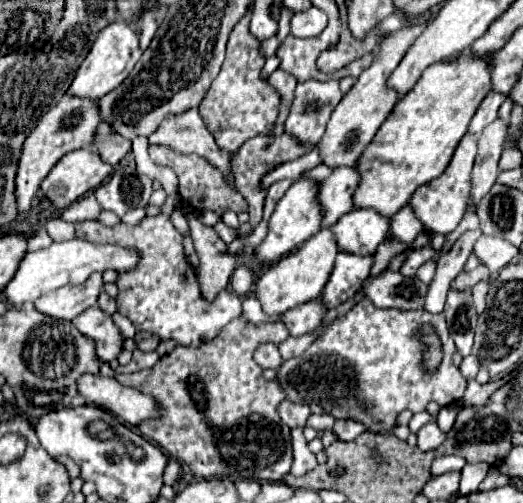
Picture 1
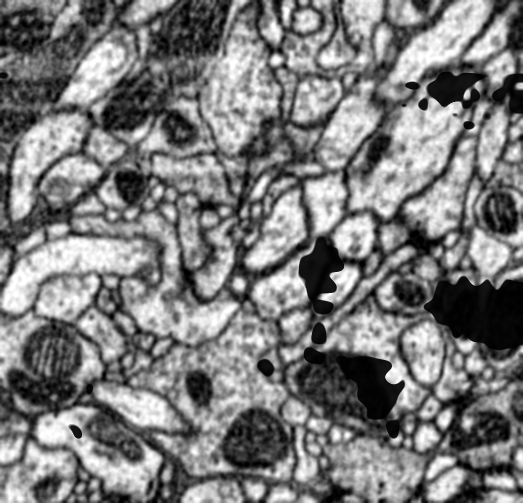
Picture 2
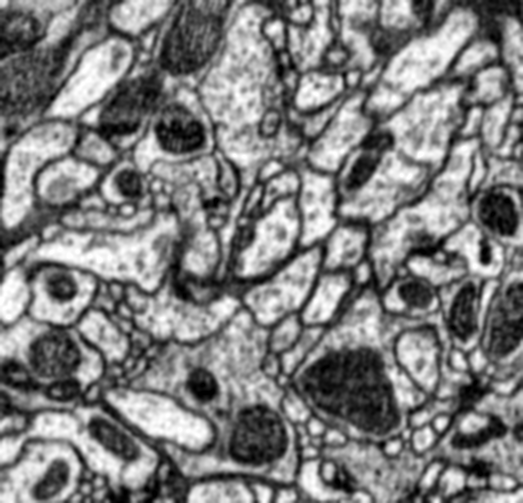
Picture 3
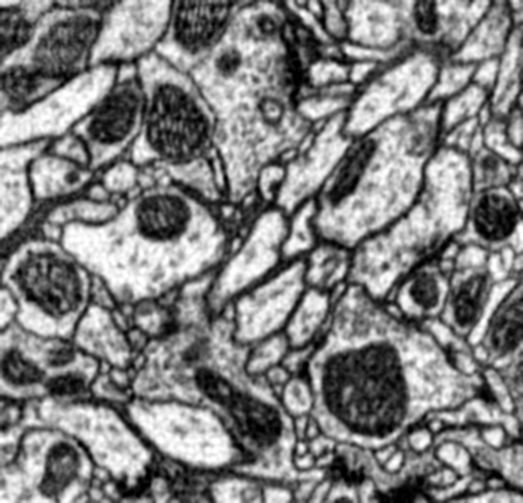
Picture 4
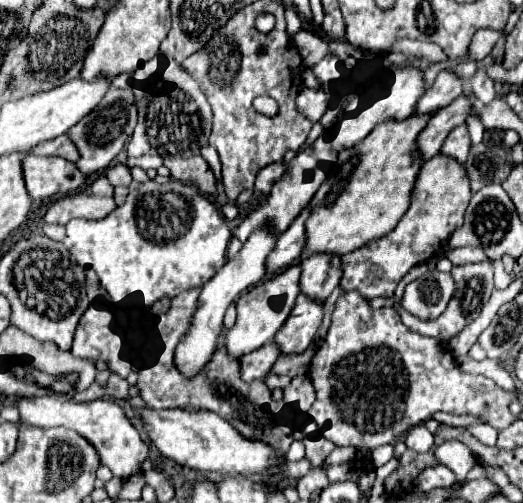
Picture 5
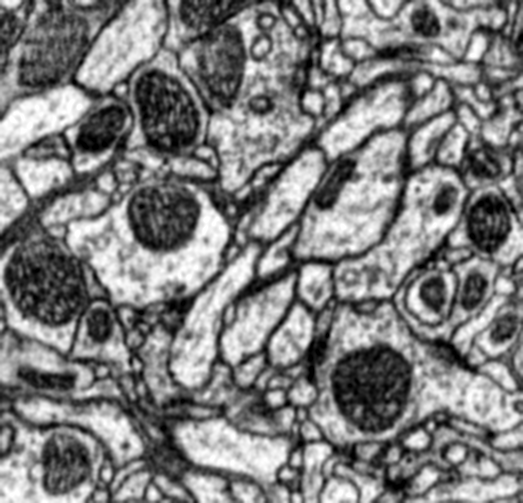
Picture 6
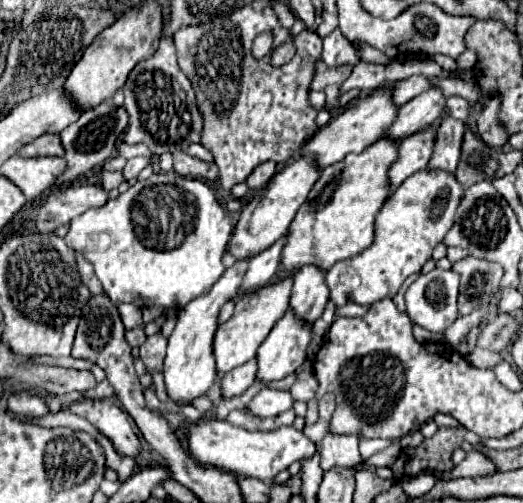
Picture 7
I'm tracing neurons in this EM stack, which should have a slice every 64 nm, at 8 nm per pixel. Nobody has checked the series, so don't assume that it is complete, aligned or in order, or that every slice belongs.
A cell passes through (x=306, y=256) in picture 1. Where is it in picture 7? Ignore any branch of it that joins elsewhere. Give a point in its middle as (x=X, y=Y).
(x=237, y=342)

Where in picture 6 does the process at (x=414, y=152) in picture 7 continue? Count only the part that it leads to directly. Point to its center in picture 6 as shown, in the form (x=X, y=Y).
(x=423, y=146)

